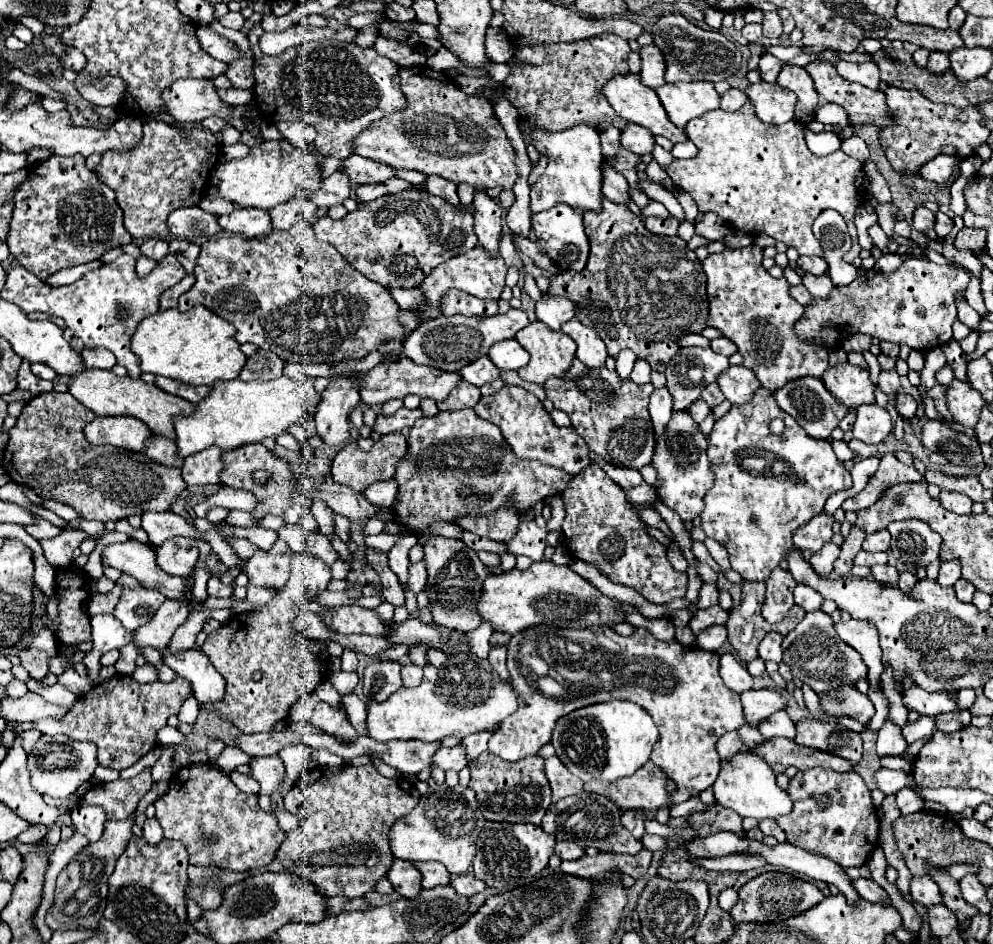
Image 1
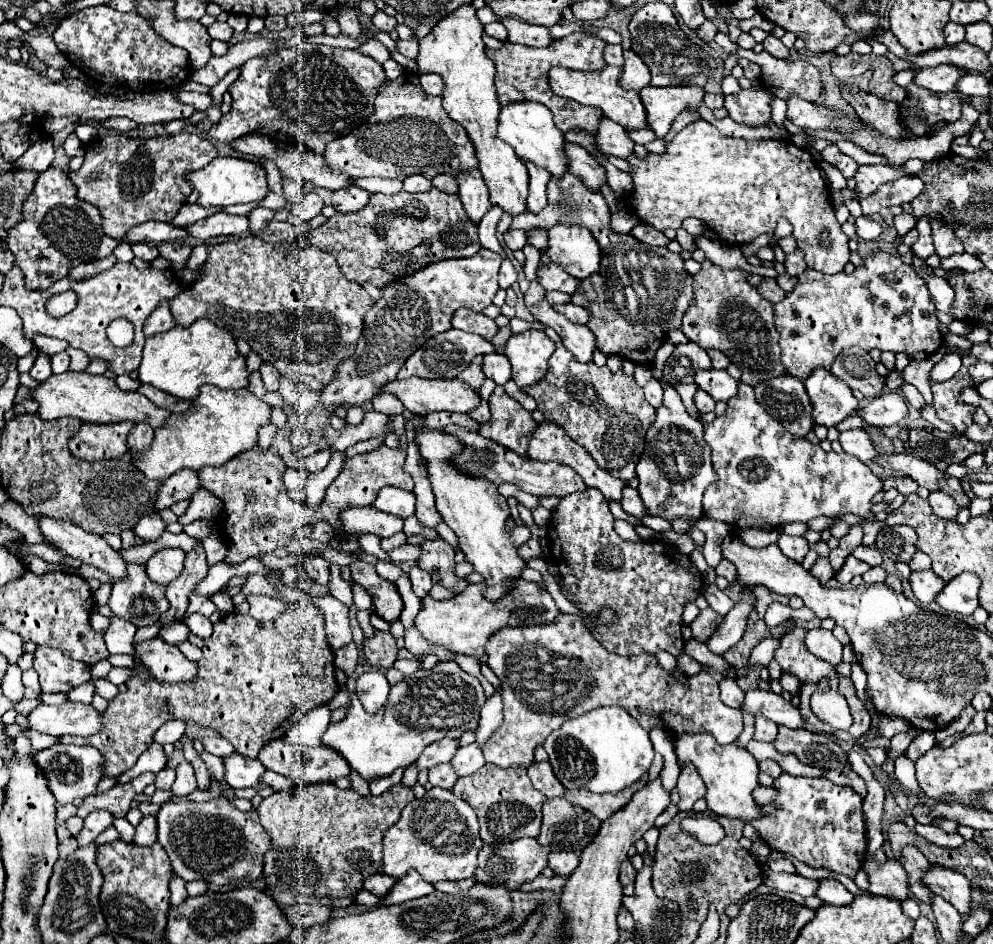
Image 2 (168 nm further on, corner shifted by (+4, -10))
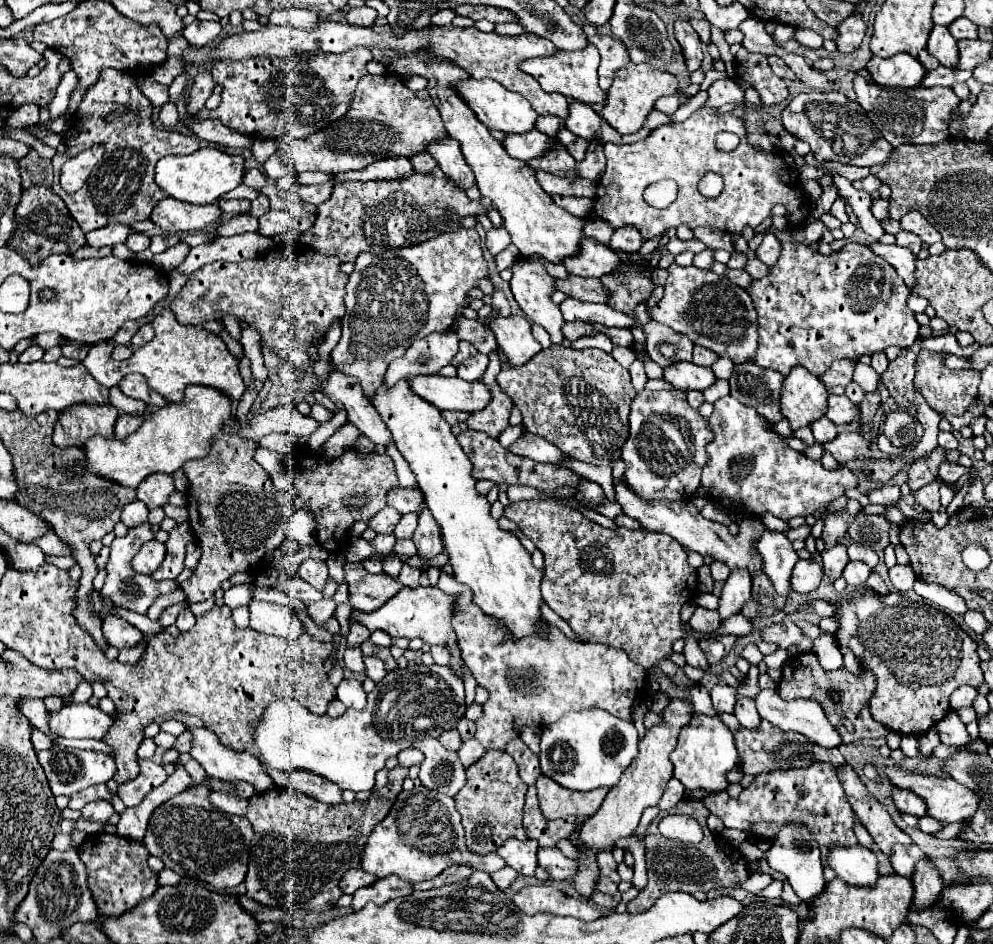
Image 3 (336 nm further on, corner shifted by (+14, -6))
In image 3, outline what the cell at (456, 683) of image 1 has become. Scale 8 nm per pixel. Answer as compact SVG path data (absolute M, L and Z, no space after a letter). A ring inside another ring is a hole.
M416 664L406 670L392 670L388 672L376 688L368 694L366 708L362 710L346 710L338 718L330 718L326 714L318 716L306 710L296 700L276 700L274 704L268 704L258 720L254 720L252 730L252 752L260 762L264 762L268 768L282 770L282 772L298 772L306 770L316 776L322 776L324 780L330 780L342 790L372 790L374 786L374 774L384 768L384 762L390 756L398 756L402 750L410 748L414 742L424 738L438 738L442 732L456 728L458 720L464 716L466 704L464 704L464 682L456 678L448 666L422 666Z

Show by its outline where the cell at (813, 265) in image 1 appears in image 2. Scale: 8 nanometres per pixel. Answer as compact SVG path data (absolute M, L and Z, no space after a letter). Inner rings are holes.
M796 248L792 254L788 254L788 256L786 256L784 266L786 266L786 272L788 272L788 274L792 274L792 276L798 276L798 272L800 272L800 270L808 268L808 266L806 266L806 262L804 262L804 254L800 254L800 250L798 250L798 248Z

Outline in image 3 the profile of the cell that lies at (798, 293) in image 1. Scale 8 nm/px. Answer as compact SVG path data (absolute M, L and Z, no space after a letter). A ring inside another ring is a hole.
M726 270L726 278L732 282L732 284L738 284L740 288L748 288L752 278L744 272L744 270Z

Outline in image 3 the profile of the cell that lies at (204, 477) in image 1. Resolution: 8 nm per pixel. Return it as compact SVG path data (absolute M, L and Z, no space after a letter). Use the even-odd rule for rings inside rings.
M154 474L154 476L146 476L146 480L142 480L142 484L138 484L136 498L142 500L148 508L156 508L156 506L164 506L168 502L170 492L174 492L172 476Z

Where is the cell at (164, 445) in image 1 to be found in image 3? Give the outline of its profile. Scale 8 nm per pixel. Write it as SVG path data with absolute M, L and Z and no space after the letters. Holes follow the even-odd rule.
M120 414L114 426L114 436L116 438L126 438L130 436L138 426L142 424L142 418L138 416L130 416L130 414Z

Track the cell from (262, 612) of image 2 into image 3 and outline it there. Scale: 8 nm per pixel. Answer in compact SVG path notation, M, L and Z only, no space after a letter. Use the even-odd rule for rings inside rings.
M258 600L250 602L250 628L286 640L298 640L304 632L302 622L292 608Z

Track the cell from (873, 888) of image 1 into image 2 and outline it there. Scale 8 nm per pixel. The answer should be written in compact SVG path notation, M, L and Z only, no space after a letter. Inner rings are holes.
M832 878L820 880L816 896L822 898L824 904L834 904L834 906L846 906L846 904L852 904L854 900L854 896L838 880L832 880Z

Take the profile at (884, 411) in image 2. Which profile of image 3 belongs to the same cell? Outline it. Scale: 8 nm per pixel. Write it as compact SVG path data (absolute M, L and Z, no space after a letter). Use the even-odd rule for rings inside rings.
M836 394L828 396L826 418L832 420L836 426L844 426L844 424L852 422L856 418L856 414L858 414L858 408L846 396L836 396Z

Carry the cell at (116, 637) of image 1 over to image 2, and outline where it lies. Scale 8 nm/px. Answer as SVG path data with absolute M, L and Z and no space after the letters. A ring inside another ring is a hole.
M154 624L154 626L144 626L144 628L138 628L136 636L134 636L134 644L142 644L144 640L152 640L156 638L160 632L160 628Z

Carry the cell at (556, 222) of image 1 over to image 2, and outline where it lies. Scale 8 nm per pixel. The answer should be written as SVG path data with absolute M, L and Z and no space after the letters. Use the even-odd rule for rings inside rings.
M552 226L548 230L546 256L578 280L592 276L600 268L600 246L580 226Z

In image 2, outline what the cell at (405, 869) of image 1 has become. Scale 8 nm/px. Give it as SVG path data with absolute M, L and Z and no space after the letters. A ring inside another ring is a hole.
M374 874L368 880L364 880L364 890L372 892L378 898L384 898L384 894L388 894L392 890L392 886L396 884L396 878L392 876L384 876L384 874Z

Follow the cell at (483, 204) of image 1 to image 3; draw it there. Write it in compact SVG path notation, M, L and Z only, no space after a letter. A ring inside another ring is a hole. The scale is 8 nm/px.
M442 138L442 140L434 140L430 142L428 152L434 156L434 160L438 162L438 166L442 168L442 172L452 178L460 188L470 188L474 184L474 174L470 170L470 166L466 164L458 142L454 138Z

